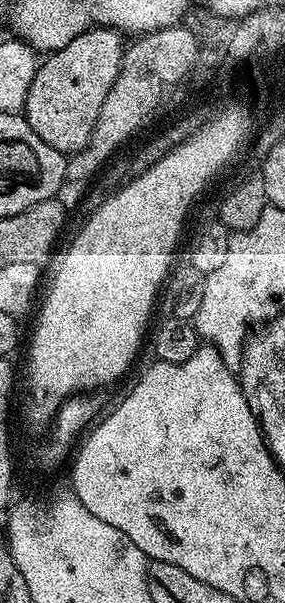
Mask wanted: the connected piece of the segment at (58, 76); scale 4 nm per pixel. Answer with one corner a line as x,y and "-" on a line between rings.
91,26
84,34
72,38
68,46
49,53
39,63
32,78
32,86
28,86
24,115
32,130
36,130
36,134
40,134
40,138
44,138
48,146
60,150
63,154
73,154
88,143
92,130
100,118
100,106
104,106
104,98
108,98
108,90
112,90
112,82
116,82
122,69
124,51
122,40
124,40
123,33
115,29

